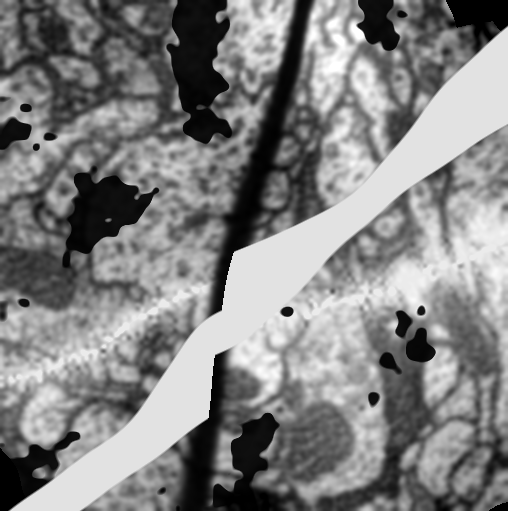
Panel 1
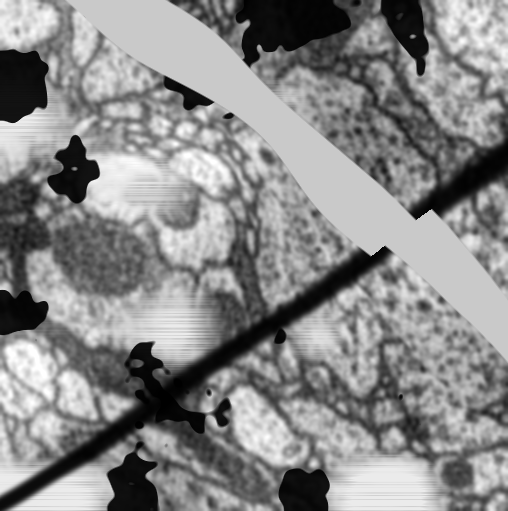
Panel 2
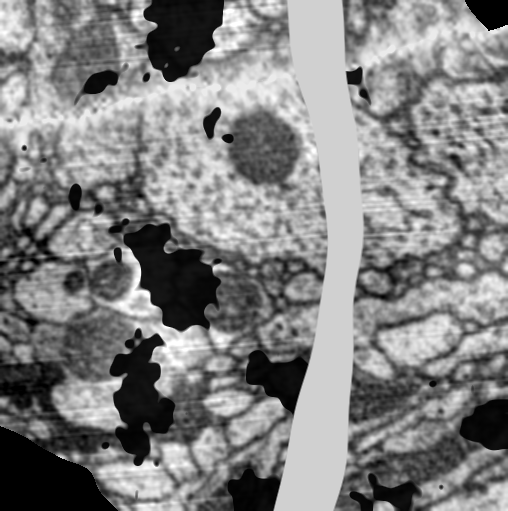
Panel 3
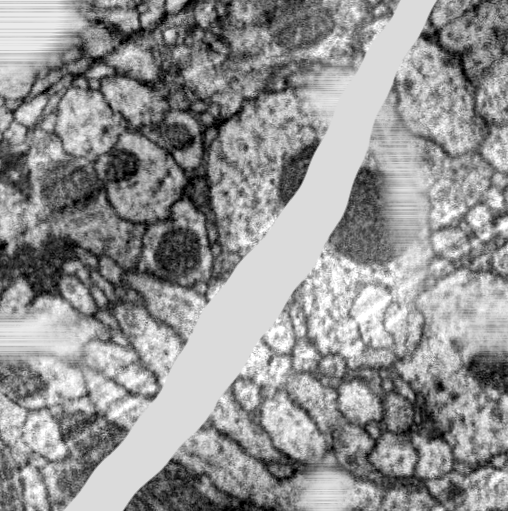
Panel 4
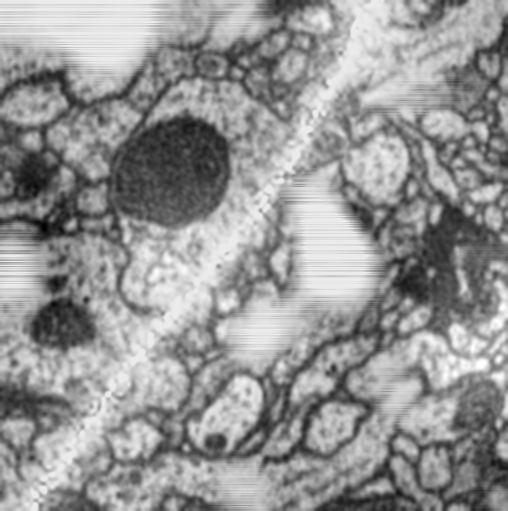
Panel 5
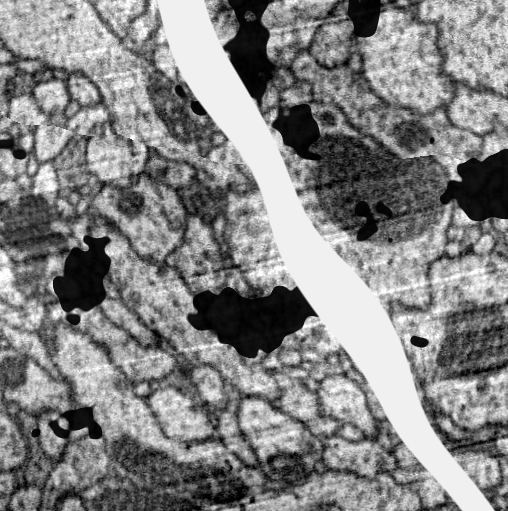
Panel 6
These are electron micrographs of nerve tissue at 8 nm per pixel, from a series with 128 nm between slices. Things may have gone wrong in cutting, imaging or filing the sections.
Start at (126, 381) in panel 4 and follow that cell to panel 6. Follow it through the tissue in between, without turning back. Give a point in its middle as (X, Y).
(180, 417)

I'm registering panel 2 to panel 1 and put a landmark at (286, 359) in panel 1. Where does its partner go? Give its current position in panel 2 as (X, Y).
(191, 269)

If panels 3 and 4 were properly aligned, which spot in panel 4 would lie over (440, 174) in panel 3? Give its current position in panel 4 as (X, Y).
(422, 327)

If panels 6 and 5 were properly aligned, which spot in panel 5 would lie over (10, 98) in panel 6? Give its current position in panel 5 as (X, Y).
(462, 125)

